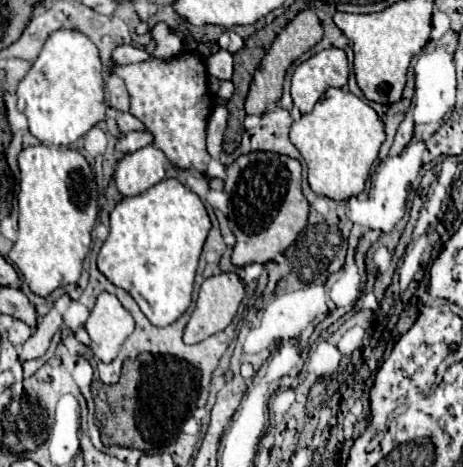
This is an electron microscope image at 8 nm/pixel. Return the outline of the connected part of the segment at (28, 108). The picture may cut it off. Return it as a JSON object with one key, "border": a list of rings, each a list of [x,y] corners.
{"border":[[[58,29],[54,31],[26,77],[18,85],[18,109],[28,117],[30,133],[40,139],[42,145],[58,145],[68,147],[84,137],[98,121],[104,119],[106,103],[104,103],[104,79],[102,79],[102,65],[98,57],[96,45],[78,29]]]}

